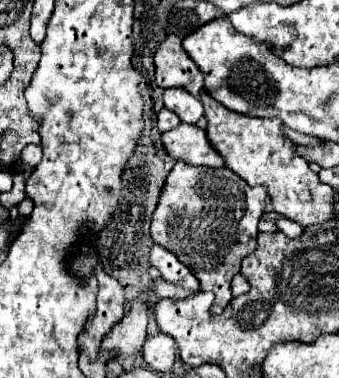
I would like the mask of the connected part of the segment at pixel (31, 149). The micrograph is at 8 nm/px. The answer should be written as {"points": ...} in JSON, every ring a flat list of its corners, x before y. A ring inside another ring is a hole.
{"points":[[28,144,24,150,22,150,22,154,20,154,20,162,24,162,24,164,28,164,28,166,32,166,32,168,36,168,42,158,42,147,36,144]]}

